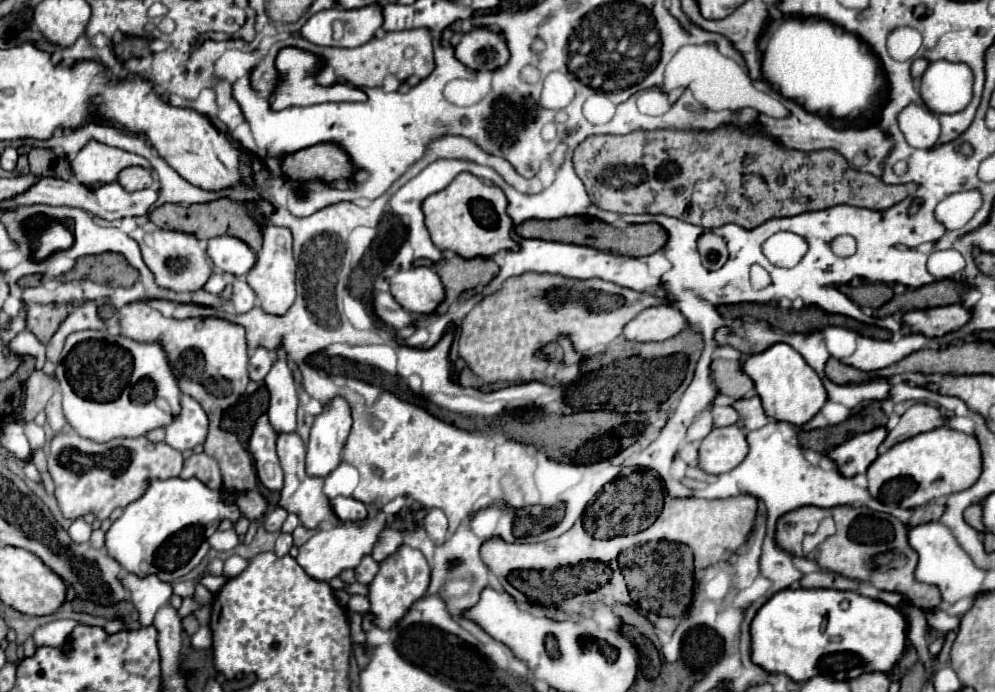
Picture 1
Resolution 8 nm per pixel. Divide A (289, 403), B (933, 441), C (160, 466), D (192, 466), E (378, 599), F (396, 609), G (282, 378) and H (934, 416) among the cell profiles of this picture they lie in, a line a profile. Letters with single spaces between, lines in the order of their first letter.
A G
B
C
D
E F
H

